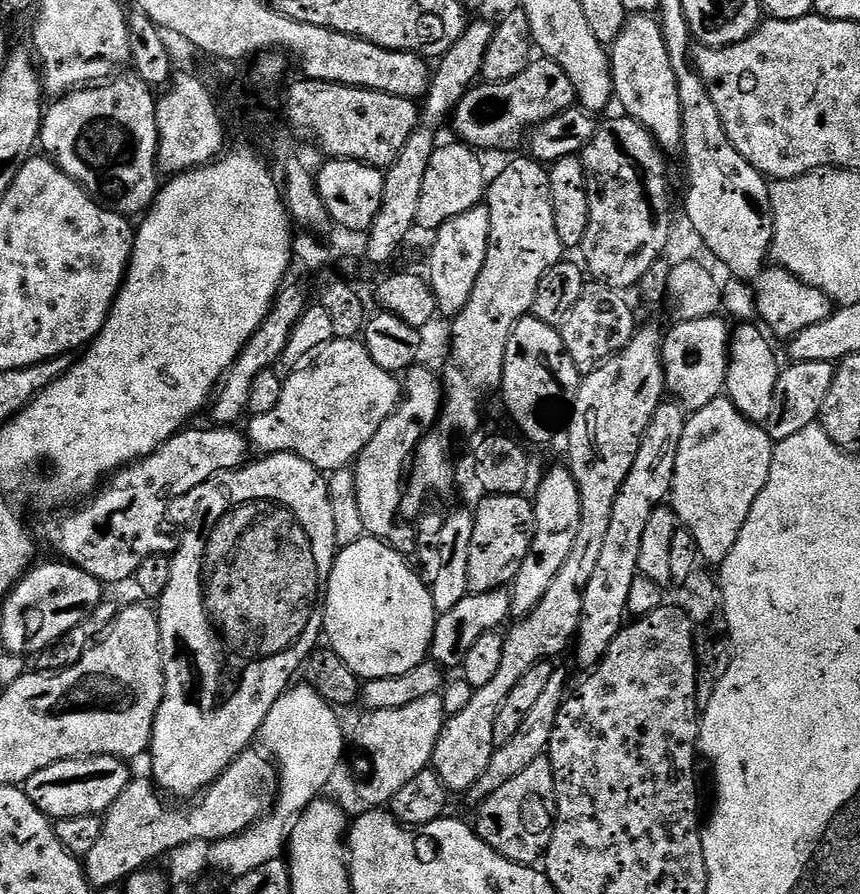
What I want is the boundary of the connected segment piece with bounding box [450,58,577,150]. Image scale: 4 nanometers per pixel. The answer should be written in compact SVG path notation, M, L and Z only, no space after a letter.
M533 58L529 60L526 70L522 70L522 74L506 82L480 82L469 88L451 113L450 124L452 120L460 135L457 137L473 149L512 148L519 142L524 131L525 135L546 118L576 103L576 91L570 78L566 78L566 70L562 70L562 66L553 60Z

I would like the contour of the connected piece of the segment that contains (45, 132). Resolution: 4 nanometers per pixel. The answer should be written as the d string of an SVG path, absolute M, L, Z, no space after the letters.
M124 71L95 86L77 88L53 99L45 107L44 119L40 121L38 144L41 149L44 147L48 151L45 152L47 159L53 160L70 179L81 184L93 200L100 201L104 207L120 213L125 218L133 218L132 216L139 217L147 213L162 187L162 180L159 180L161 177L156 166L157 97L154 95L153 85L136 75L135 71Z

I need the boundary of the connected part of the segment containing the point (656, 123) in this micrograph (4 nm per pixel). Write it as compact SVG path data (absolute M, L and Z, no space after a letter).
M632 14L624 21L620 33L610 45L608 64L612 68L612 90L615 103L621 104L623 111L656 140L656 145L665 153L679 153L682 148L682 104L678 102L678 80L674 68L670 66L670 56L666 42L662 38L659 19L648 14Z

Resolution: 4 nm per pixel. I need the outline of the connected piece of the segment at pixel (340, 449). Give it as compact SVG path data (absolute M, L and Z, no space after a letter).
M333 338L311 362L284 380L278 402L269 412L250 419L246 439L253 449L261 448L261 453L292 452L331 474L355 461L401 396L397 377L370 358L364 343L356 338Z

